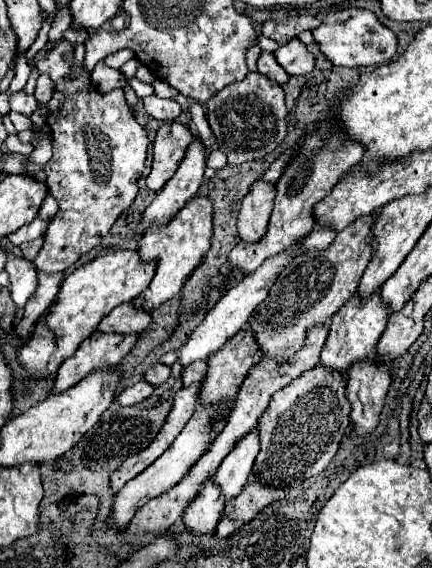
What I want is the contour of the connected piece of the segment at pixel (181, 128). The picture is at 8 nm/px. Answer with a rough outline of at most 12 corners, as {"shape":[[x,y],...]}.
{"shape":[[179,121],[157,129],[147,187],[173,177],[197,135]]}

